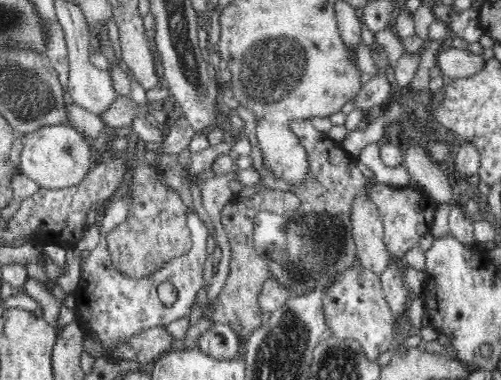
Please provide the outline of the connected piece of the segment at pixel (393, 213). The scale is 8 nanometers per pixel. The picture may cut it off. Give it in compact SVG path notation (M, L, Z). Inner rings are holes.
M376 182L371 185L367 195L371 197L380 212L383 223L383 243L391 255L404 258L407 251L413 247L419 247L422 237L430 231L434 223L434 213L437 205L426 205L424 201L430 201L430 197L418 187L393 188Z

